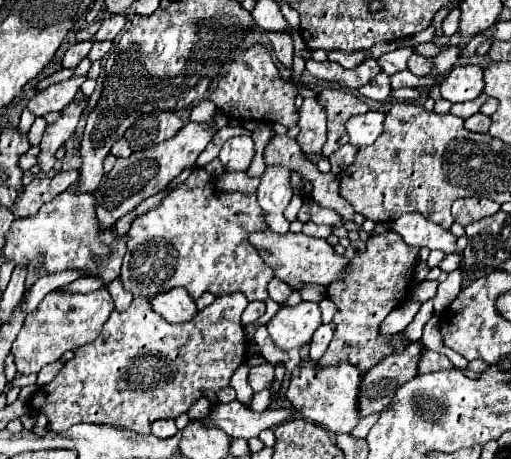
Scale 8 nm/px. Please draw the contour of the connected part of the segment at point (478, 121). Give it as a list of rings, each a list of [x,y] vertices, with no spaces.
[[[476,113],[470,119],[466,119],[466,129],[468,131],[476,131],[476,133],[488,133],[490,127],[490,117],[486,117],[484,113]]]

